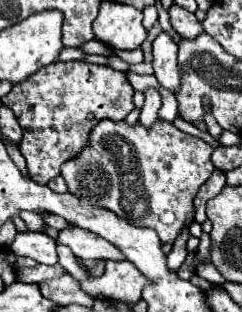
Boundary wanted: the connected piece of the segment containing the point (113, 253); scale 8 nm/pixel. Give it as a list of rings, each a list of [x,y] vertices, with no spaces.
[[[75,226],[63,230],[57,242],[69,246],[86,267],[95,267],[100,260],[125,260],[125,254],[119,252],[119,248],[115,248],[113,244],[109,244],[105,238],[87,230],[79,230]]]

